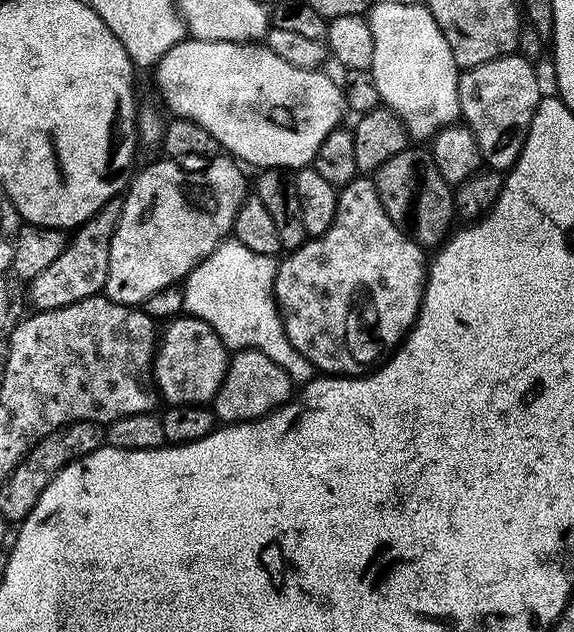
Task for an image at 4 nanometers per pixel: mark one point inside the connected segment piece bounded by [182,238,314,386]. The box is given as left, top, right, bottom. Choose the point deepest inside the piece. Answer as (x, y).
(232, 290)

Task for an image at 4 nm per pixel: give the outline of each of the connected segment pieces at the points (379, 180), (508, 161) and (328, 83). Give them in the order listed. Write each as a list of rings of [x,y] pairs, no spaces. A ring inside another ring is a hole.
[[[409,146],[403,148],[398,154],[394,154],[394,158],[390,158],[390,162],[382,162],[380,169],[374,173],[374,183],[378,198],[390,218],[390,222],[407,230],[412,239],[425,249],[436,250],[443,245],[446,237],[453,231],[452,220],[457,219],[456,198],[453,185],[448,184],[446,178],[442,178],[442,174],[438,174],[438,166],[434,166],[434,158],[427,147]]]
[[[513,54],[494,58],[490,62],[482,62],[473,68],[466,68],[460,72],[458,82],[458,102],[463,123],[474,134],[478,142],[480,159],[493,172],[507,173],[513,168],[522,154],[522,146],[528,137],[528,127],[536,113],[536,107],[540,105],[542,93],[540,93],[540,80],[536,77],[533,61],[527,60],[522,55]]]
[[[185,38],[166,50],[162,59],[156,61],[155,72],[160,96],[164,99],[163,107],[168,107],[173,117],[181,116],[198,122],[202,130],[210,130],[225,153],[245,165],[253,164],[256,170],[299,170],[309,167],[315,161],[322,142],[333,130],[341,127],[343,120],[340,119],[346,115],[343,87],[339,83],[336,85],[327,76],[327,71],[298,70],[260,42],[239,44]]]

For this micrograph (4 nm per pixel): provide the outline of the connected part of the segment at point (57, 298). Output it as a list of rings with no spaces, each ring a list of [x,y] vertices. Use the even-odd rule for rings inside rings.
[[[113,198],[106,202],[92,217],[71,233],[66,250],[58,254],[58,258],[42,274],[38,274],[27,285],[32,295],[32,308],[43,310],[45,308],[61,308],[70,306],[74,302],[82,302],[91,296],[101,295],[102,288],[98,283],[98,270],[108,267],[108,247],[116,229],[118,218],[122,214],[123,199]]]

